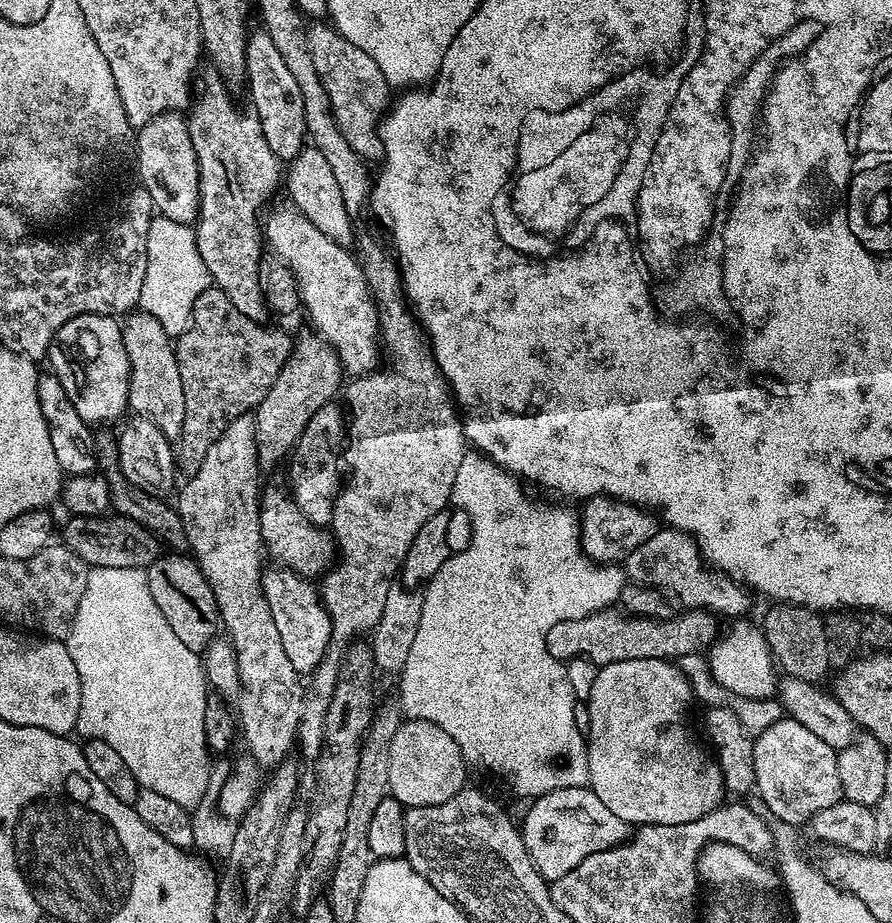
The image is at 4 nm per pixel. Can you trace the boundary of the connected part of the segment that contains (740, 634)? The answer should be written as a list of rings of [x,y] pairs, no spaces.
[[[748,618],[733,619],[729,623],[732,625],[717,635],[706,652],[708,665],[716,681],[733,697],[770,700],[778,692],[778,665],[772,658],[763,627],[759,623],[751,624],[750,621]]]

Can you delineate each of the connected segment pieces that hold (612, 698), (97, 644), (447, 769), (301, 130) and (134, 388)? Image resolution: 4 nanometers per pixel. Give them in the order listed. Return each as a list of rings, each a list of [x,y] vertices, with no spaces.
[[[630,658],[622,662],[606,664],[600,668],[598,678],[594,678],[594,690],[590,690],[586,707],[588,707],[588,724],[586,720],[586,743],[588,746],[588,784],[594,794],[602,800],[603,805],[622,818],[628,825],[643,826],[645,824],[661,824],[662,826],[678,826],[682,822],[694,822],[706,814],[719,808],[726,800],[724,779],[720,773],[720,765],[715,759],[704,753],[705,745],[695,740],[688,733],[688,707],[694,704],[692,687],[682,670],[673,661],[658,658]]]
[[[94,568],[89,571],[86,578],[86,594],[82,594],[82,602],[78,602],[78,610],[74,614],[72,628],[68,631],[66,643],[70,650],[70,658],[74,658],[74,666],[78,670],[78,682],[82,682],[82,706],[78,710],[76,732],[84,740],[101,740],[111,746],[122,757],[122,762],[130,766],[130,774],[134,774],[137,784],[141,788],[149,788],[163,797],[178,802],[179,806],[195,810],[204,800],[208,792],[208,779],[212,776],[212,764],[208,761],[210,751],[207,744],[206,730],[203,728],[203,719],[206,715],[207,698],[210,695],[210,685],[204,675],[203,659],[190,646],[186,646],[170,630],[170,622],[162,618],[162,610],[150,595],[150,582],[148,573],[142,568]]]
[[[407,719],[391,739],[388,791],[405,809],[448,802],[467,785],[466,771],[468,765],[461,748],[446,730],[432,722]]]
[[[256,30],[249,31],[248,41],[246,42],[246,58],[244,59],[244,76],[246,77],[246,81],[248,80],[248,96],[252,99],[253,104],[251,104],[251,107],[256,113],[258,122],[262,122],[262,134],[266,134],[266,143],[270,145],[270,150],[274,150],[274,154],[280,161],[291,162],[306,147],[306,114],[302,106],[302,89],[298,87],[298,81],[290,74],[290,69],[286,66],[285,59],[282,58],[282,54],[274,46],[274,41],[270,38],[270,34],[265,30],[258,30],[258,32]]]
[[[133,310],[123,317],[126,354],[130,358],[129,409],[137,416],[145,416],[166,438],[177,441],[182,434],[182,418],[186,418],[186,394],[182,394],[182,374],[178,374],[173,337],[162,330],[158,318],[149,312]]]

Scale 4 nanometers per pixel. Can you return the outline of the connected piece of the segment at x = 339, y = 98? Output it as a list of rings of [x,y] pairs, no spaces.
[[[316,22],[309,27],[308,45],[314,58],[314,70],[318,70],[318,78],[330,98],[332,113],[338,122],[338,130],[342,130],[342,138],[346,138],[352,149],[365,160],[379,161],[383,157],[384,147],[378,129],[390,107],[390,86],[382,70],[378,70],[378,62],[374,62],[366,50],[354,46],[326,22]]]

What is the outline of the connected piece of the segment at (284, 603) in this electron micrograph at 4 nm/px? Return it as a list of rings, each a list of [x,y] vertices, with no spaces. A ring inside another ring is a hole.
[[[283,566],[265,567],[260,578],[260,587],[270,606],[270,618],[282,638],[282,646],[286,650],[286,658],[290,658],[290,666],[299,672],[301,677],[311,677],[322,658],[328,652],[332,637],[330,614],[324,605],[323,595],[318,591],[311,579],[301,573],[293,572]]]

